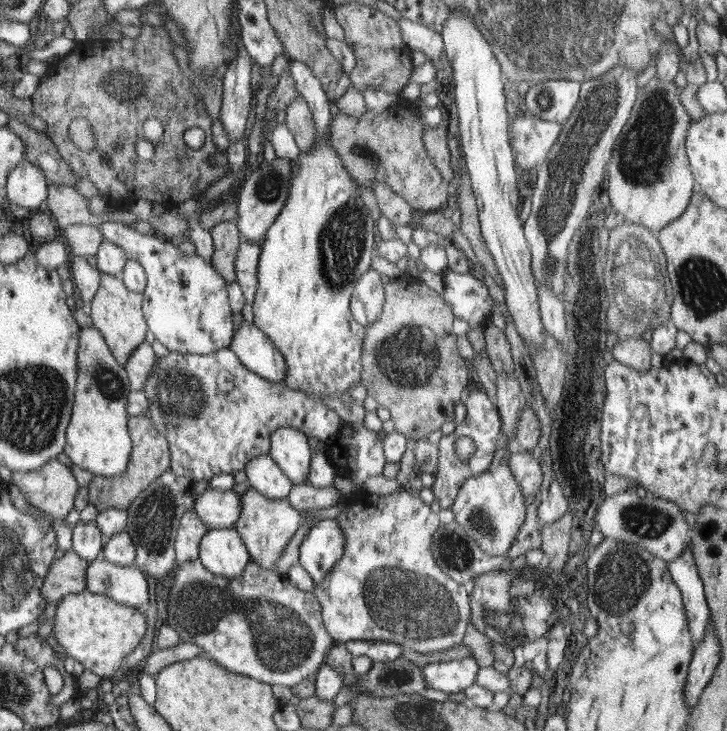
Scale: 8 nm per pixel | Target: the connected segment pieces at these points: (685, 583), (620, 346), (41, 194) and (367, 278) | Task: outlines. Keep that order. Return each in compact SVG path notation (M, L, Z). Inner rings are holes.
M691 546L684 548L684 552L676 560L667 562L667 566L670 576L674 579L683 597L694 652L702 642L711 612L706 602L704 581L698 574Z
M642 336L631 337L618 341L612 349L613 357L622 364L631 366L638 372L646 372L651 369L650 360L653 350Z
M24 160L7 176L4 188L10 202L28 208L31 213L44 208L48 200L48 180L44 171Z
M370 268L363 274L351 295L350 307L353 319L365 327L382 315L384 286L377 270Z

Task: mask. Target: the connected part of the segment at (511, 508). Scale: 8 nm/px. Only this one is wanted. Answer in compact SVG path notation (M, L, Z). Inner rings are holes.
M497 459L488 471L464 482L451 506L456 523L468 537L478 543L484 553L499 560L504 559L504 554L514 544L526 518L525 496L515 481L508 462Z

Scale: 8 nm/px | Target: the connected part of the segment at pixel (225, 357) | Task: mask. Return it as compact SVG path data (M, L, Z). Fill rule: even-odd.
M223 348L206 355L169 351L167 356L157 358L155 367L153 368L153 374L151 377L148 377L142 390L145 392L146 398L148 399L148 410L145 416L148 416L151 419L156 430L164 435L168 444L170 444L172 459L171 470L180 476L192 475L193 479L197 481L210 481L216 474L233 474L236 470L245 470L248 462L254 459L255 456L266 455L270 452L271 436L277 428L292 427L293 429L302 430L306 436L318 437L319 439L326 441L339 430L339 424L341 423L338 414L332 408L324 405L322 401L314 400L311 396L308 396L301 390L292 390L284 382L276 383L274 381L269 381L264 377L261 377L258 373L252 372L251 369L236 356L236 353L231 348Z

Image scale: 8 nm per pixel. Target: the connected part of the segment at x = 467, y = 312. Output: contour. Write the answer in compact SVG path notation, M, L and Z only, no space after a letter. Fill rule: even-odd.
M447 268L443 275L444 290L441 296L451 305L457 317L465 320L472 329L482 329L488 314L493 310L492 298L485 282L480 282L472 274L461 274Z

